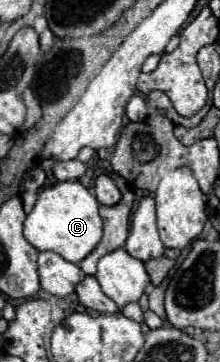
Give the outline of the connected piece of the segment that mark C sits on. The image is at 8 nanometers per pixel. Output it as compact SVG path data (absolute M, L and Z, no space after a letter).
M52 181L42 189L38 201L24 221L24 237L38 251L54 251L70 263L80 263L102 239L102 219L98 215L100 203L78 181Z

